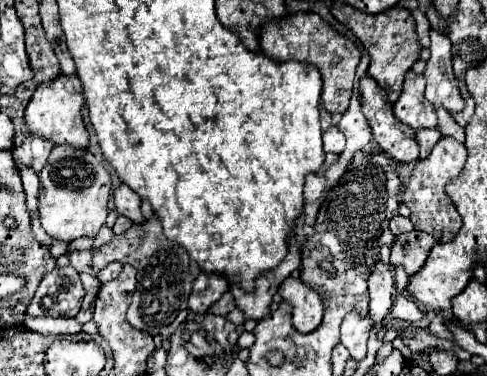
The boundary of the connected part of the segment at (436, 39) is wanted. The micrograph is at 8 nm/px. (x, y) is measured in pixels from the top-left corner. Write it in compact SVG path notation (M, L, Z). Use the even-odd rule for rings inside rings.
M430 31L430 59L424 71L426 77L426 99L432 105L442 105L448 111L462 111L464 99L458 91L458 81L452 71L452 43L448 35L440 31Z

